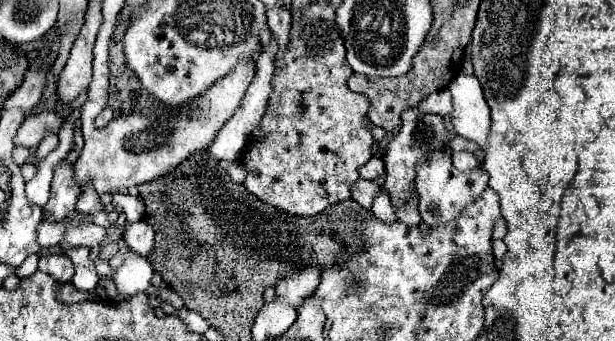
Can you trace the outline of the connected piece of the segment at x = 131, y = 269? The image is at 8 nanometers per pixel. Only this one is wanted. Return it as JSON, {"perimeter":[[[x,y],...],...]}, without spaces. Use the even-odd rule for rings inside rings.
{"perimeter":[[[128,250],[122,266],[114,274],[114,284],[124,298],[138,292],[150,294],[154,288],[152,276],[154,276],[152,264],[146,258],[140,258],[140,254],[132,254],[132,250]]]}

